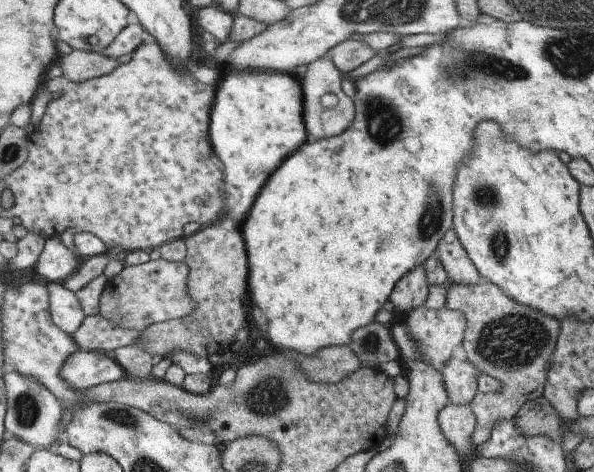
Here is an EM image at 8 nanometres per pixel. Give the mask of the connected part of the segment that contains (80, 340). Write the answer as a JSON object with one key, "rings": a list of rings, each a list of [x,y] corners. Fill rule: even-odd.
{"rings":[[[101,314],[88,316],[72,336],[80,350],[113,354],[118,348],[136,344],[142,332],[115,326]]]}

